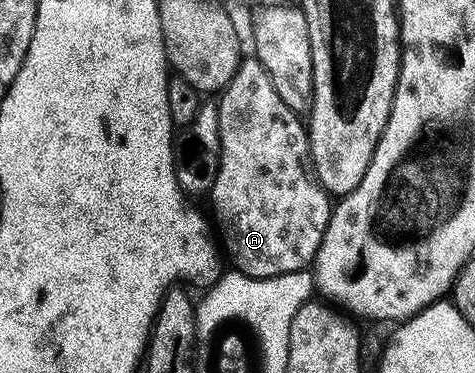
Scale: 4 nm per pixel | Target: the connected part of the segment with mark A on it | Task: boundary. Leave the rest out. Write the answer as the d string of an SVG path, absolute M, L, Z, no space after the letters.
M255 58L242 59L238 63L235 74L220 96L217 113L221 165L213 183L211 199L217 224L221 227L219 240L227 253L228 263L230 260L233 263L230 265L244 276L254 276L260 280L308 269L317 257L323 234L329 225L331 197L307 171L309 138L302 117L290 110L283 98L279 98L279 93L271 86L267 70L263 70Z

